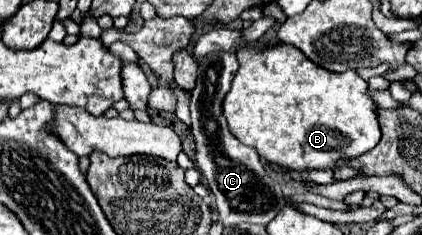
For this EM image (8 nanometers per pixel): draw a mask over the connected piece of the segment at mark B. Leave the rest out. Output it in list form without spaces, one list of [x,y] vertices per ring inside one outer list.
[[[279,45],[257,51],[253,47],[245,47],[237,51],[239,71],[231,83],[231,91],[225,97],[223,111],[231,133],[249,147],[255,147],[257,153],[269,163],[293,169],[335,169],[339,161],[357,159],[359,155],[373,149],[381,139],[377,103],[369,95],[369,85],[355,71],[333,73],[327,69],[319,69],[311,63],[297,47]]]

